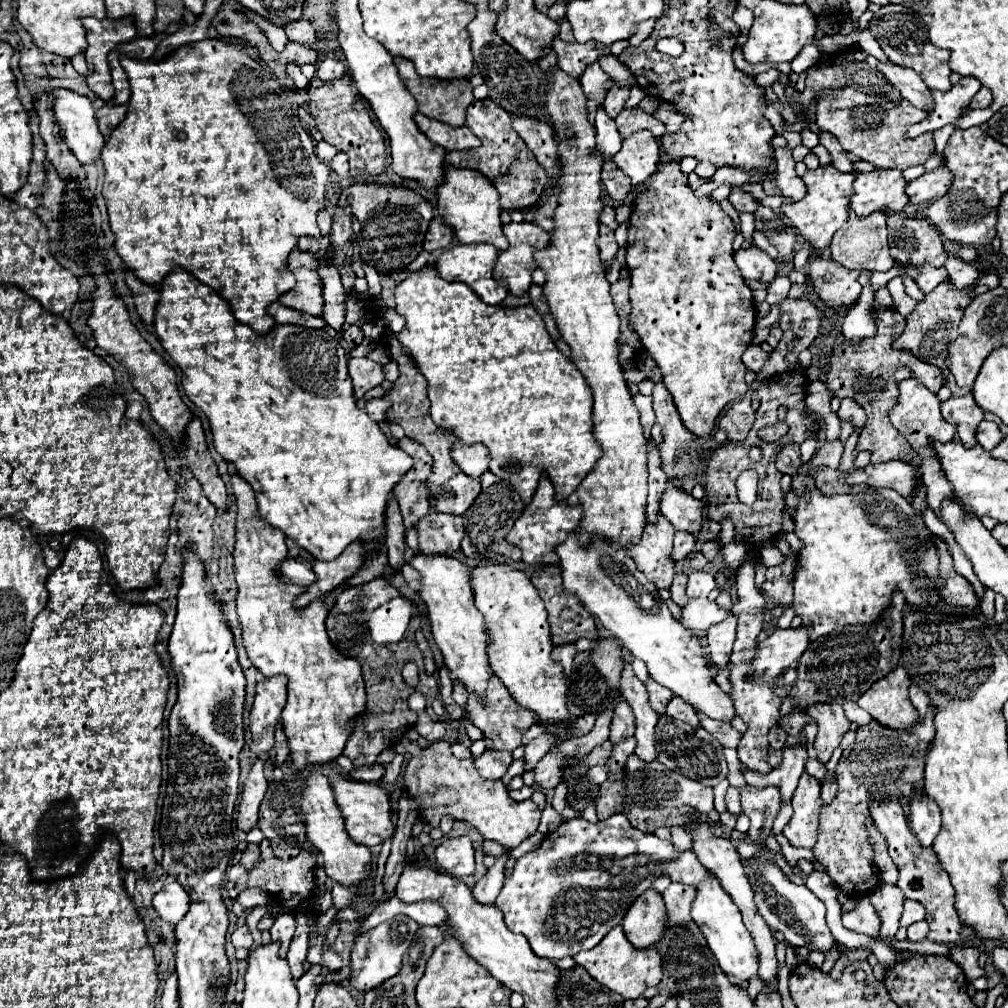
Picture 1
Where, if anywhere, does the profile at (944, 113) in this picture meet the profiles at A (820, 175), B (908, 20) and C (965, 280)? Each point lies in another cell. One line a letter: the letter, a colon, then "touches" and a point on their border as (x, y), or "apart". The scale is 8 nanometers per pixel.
A: apart
B: touches (941, 90)
C: apart

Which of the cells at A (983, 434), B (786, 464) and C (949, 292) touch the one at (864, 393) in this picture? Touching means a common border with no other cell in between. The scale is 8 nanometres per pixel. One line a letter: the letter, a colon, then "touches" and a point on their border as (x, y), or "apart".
A: apart
B: apart
C: touches (910, 350)

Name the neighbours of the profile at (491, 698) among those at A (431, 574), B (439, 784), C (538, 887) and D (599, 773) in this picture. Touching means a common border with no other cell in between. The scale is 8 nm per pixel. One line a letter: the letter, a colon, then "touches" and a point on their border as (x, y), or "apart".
A: touches (484, 691)
B: apart
C: apart
D: apart

